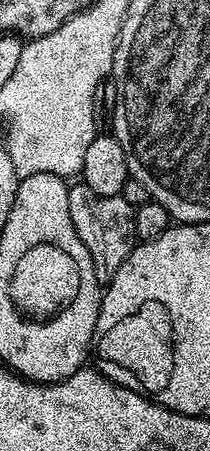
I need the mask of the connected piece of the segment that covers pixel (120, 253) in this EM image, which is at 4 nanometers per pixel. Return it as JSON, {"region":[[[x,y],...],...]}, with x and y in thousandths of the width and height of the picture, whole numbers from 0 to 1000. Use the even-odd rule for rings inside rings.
{"region":[[[395,406],[348,408],[324,421],[333,441],[333,486],[352,494],[352,512],[371,512],[371,530],[429,557],[429,574],[448,583],[457,614],[481,627],[533,621],[533,612],[600,583],[619,557],[643,552],[657,528],[638,512],[643,461],[600,450],[590,437],[510,437],[429,424]]]}

